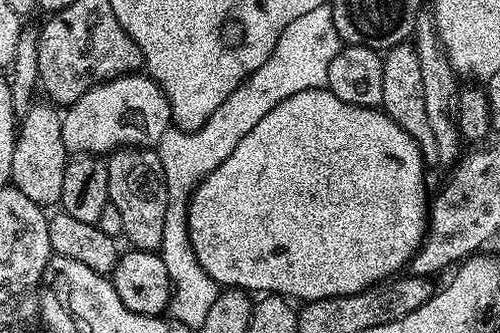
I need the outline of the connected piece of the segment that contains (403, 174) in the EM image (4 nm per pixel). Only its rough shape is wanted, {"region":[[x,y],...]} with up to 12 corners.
{"region":[[276,103],[186,208],[219,287],[298,303],[421,247],[416,139]]}

